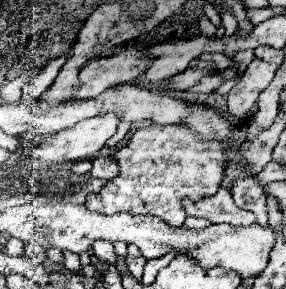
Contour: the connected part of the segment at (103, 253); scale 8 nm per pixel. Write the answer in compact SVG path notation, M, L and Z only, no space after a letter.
M97 240L97 242L93 244L93 254L95 254L99 260L105 260L105 262L109 262L109 264L115 264L115 262L117 262L117 254L115 254L111 242Z

